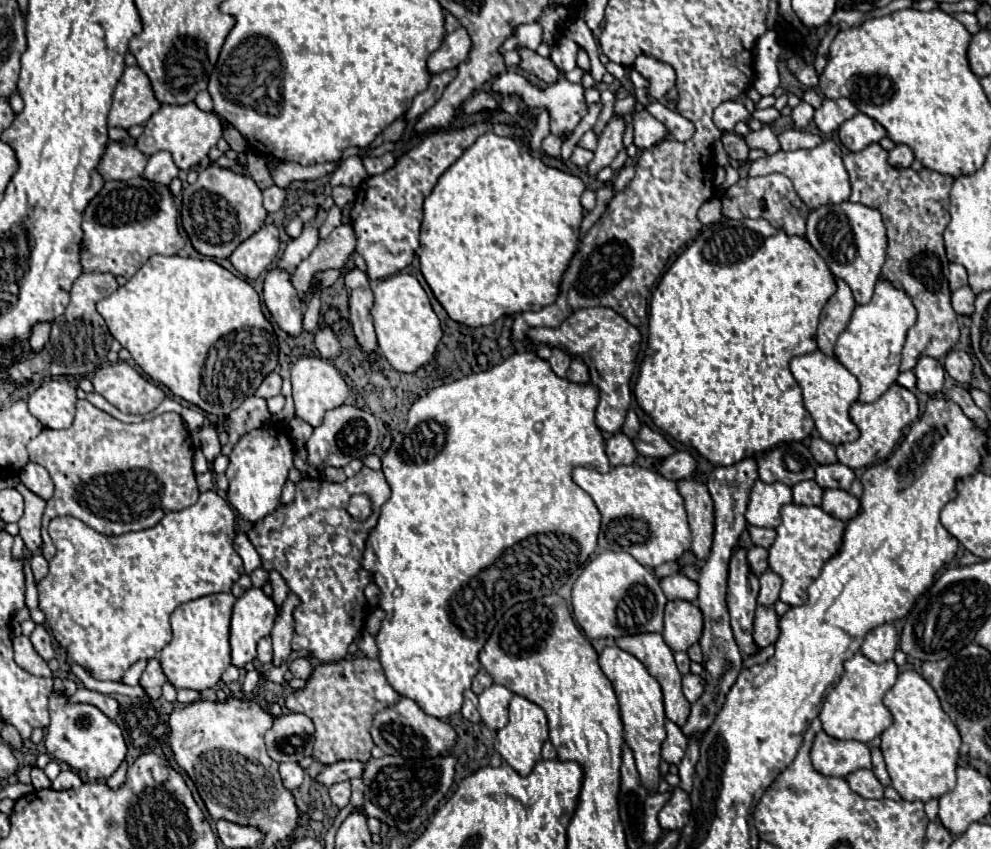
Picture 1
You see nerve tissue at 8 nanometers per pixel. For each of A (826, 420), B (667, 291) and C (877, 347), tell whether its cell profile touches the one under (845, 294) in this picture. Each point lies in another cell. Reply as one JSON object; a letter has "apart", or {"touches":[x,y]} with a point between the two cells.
{"A":{"touches":[824,353]},"B":{"touches":[820,312]},"C":{"touches":[842,331]}}

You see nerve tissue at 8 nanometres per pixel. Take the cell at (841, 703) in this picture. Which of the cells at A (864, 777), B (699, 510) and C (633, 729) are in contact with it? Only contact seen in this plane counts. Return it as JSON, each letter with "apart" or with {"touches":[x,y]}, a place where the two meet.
{"A":"apart","B":"apart","C":"apart"}

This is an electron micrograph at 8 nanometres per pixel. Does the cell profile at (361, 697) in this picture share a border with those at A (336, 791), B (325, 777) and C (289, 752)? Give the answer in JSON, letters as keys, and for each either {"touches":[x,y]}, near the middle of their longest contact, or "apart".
{"A":"apart","B":{"touches":[343,760]},"C":{"touches":[313,727]}}

